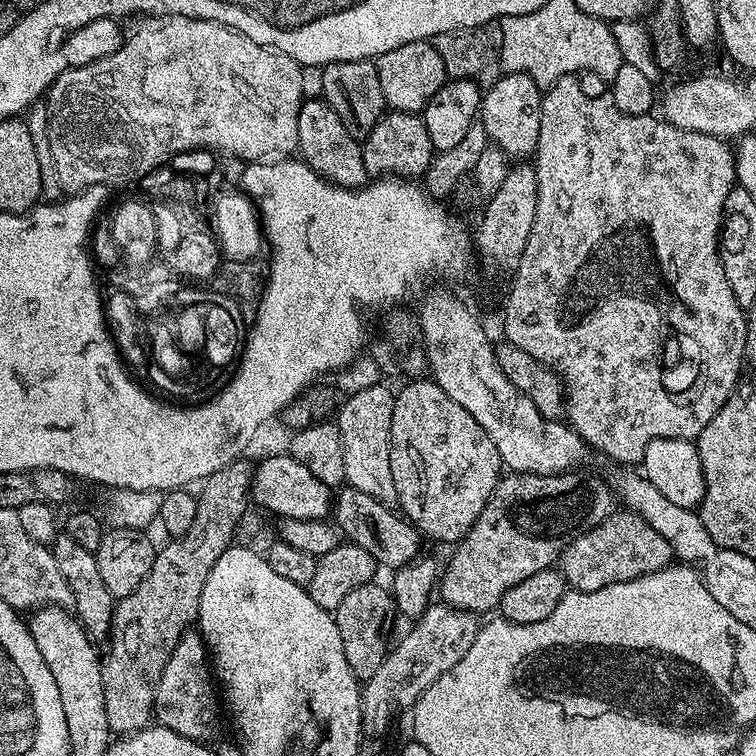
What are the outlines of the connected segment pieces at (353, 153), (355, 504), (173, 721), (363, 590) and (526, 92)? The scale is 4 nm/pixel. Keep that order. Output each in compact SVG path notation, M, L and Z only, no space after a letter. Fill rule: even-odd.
M322 98L305 99L298 110L298 152L323 180L329 180L337 188L357 189L369 183L366 162L362 162L361 141L342 126L342 118Z
M344 486L335 493L331 519L340 530L340 535L349 544L362 546L366 554L376 559L377 565L397 570L411 563L421 555L421 533L409 524L399 511L389 505L379 504L370 494L362 494L362 490L351 486Z
M189 630L178 646L174 646L174 654L170 654L166 670L162 670L162 678L156 687L155 719L159 727L174 730L191 740L211 741L212 731L216 728L216 696L218 700L218 688L214 683L206 641L199 631Z
M380 582L371 584L363 584L358 586L358 590L350 590L350 594L346 594L346 598L342 598L342 602L335 610L336 625L340 631L342 638L342 650L346 654L346 662L350 664L350 670L356 676L356 679L363 682L374 678L378 666L382 666L384 656L390 647L390 640L384 637L384 619L394 612L392 593L387 587L384 588Z
M504 72L481 95L478 123L486 130L489 141L508 155L509 161L527 161L536 151L538 130L542 126L541 95L542 89L521 72Z

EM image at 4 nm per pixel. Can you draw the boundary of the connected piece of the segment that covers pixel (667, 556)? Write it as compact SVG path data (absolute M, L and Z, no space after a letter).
M614 510L598 526L586 530L564 547L558 561L558 571L564 583L573 592L593 592L618 582L649 576L669 567L674 557L670 542L638 514L627 510Z

